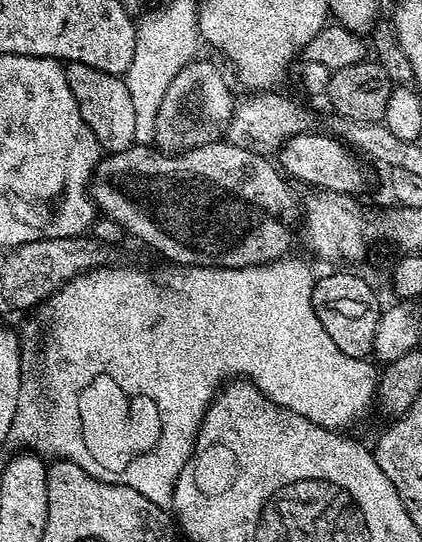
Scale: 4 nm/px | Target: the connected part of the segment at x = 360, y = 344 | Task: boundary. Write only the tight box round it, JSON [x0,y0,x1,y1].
[312,270,384,360]

